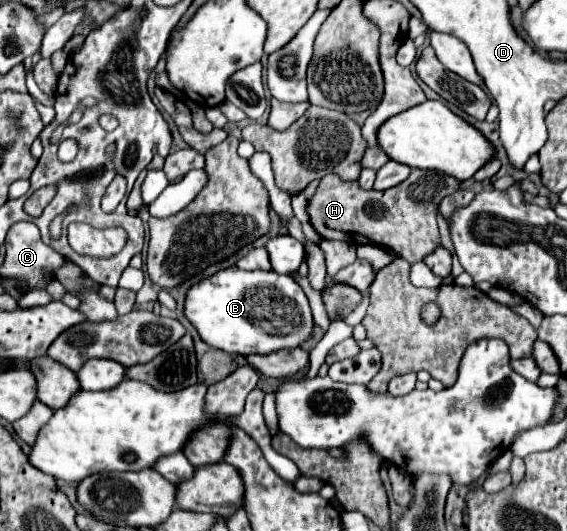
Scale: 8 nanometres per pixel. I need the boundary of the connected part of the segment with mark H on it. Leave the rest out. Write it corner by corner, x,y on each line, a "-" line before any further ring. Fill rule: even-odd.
412,170
410,176
388,190
362,190
356,182
344,182
338,176
324,176
308,200
308,216
314,230
326,240
342,240
348,244
376,244
392,248
410,264
422,262
428,252
440,246
436,224
436,208
440,200
456,192
458,180
442,172

